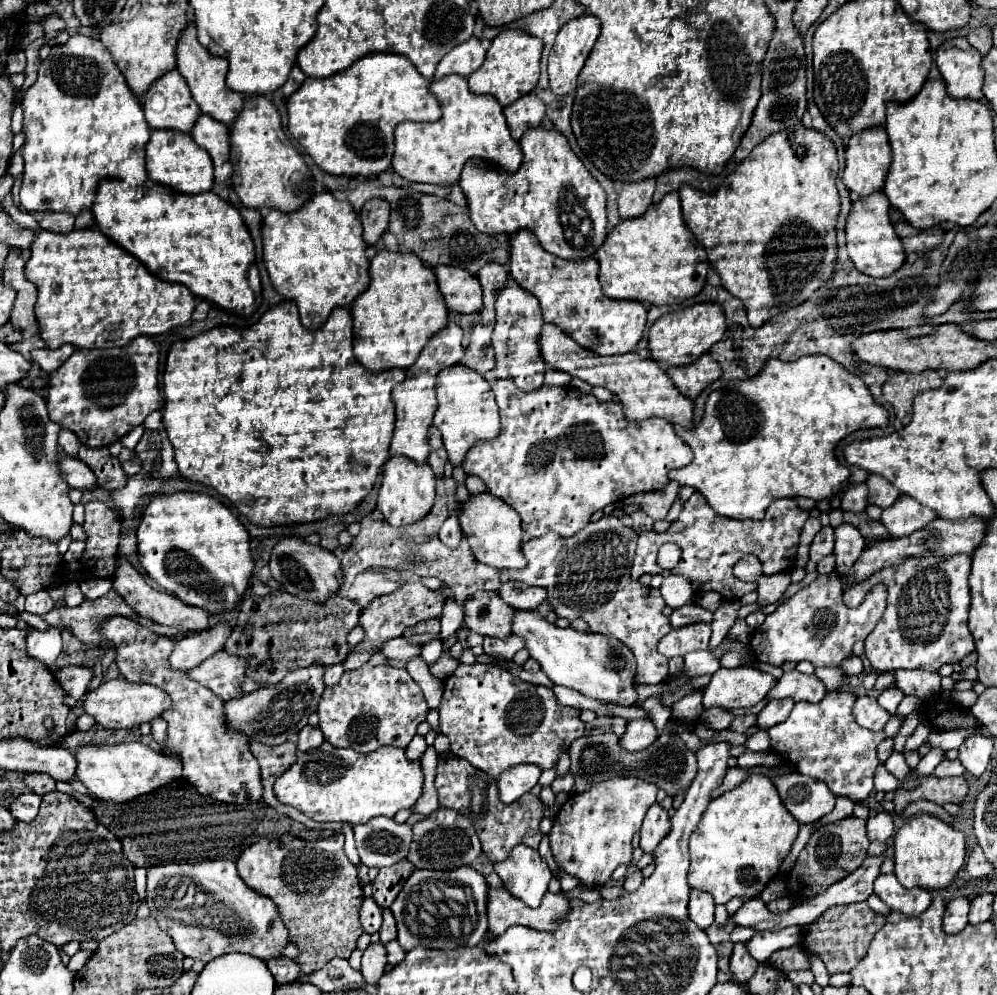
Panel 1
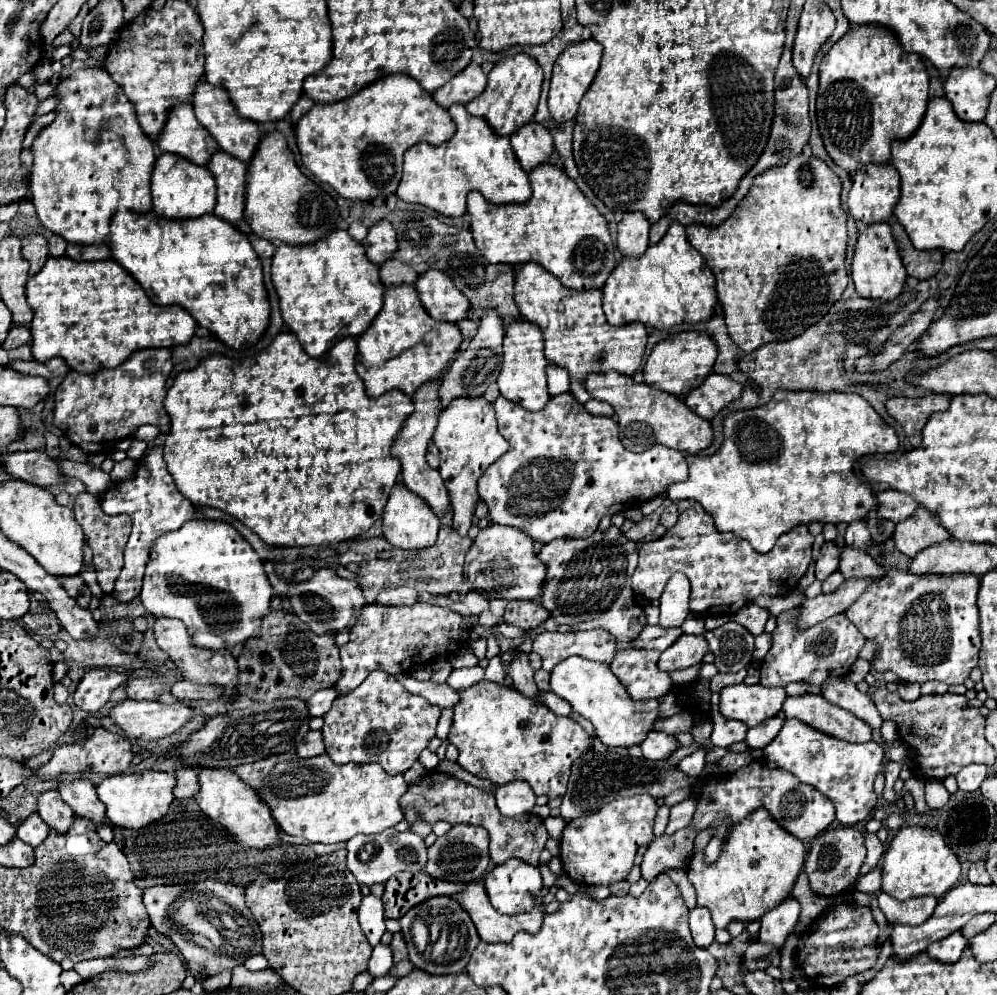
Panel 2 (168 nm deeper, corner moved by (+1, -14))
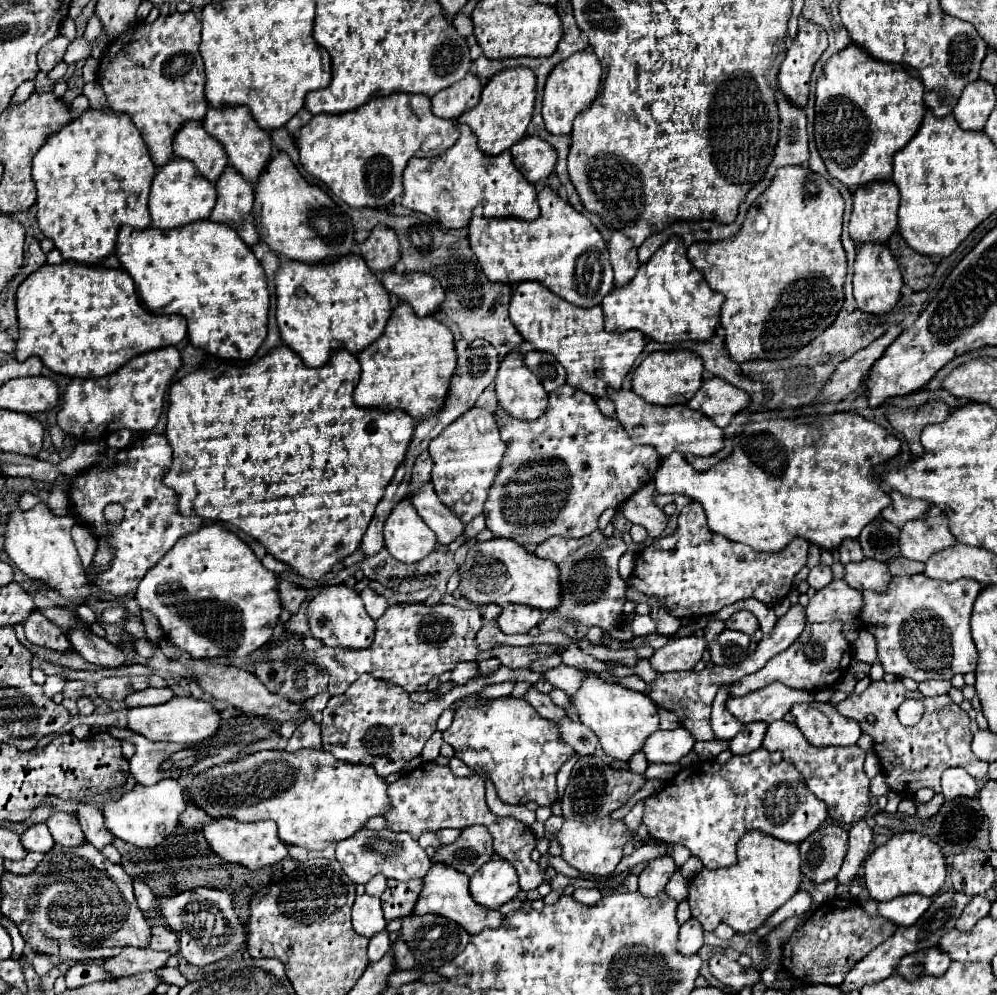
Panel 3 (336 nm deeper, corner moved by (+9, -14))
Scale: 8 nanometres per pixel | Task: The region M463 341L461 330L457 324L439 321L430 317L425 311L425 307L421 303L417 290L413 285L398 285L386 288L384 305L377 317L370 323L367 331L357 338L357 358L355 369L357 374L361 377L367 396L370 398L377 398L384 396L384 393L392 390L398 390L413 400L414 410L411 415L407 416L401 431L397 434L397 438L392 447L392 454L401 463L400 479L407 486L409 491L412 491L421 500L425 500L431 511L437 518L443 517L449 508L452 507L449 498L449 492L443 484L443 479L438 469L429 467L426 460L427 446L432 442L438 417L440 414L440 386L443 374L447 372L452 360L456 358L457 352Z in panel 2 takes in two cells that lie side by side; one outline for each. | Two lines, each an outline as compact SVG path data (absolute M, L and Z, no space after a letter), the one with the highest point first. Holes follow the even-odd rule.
M412 284L392 286L386 288L384 305L373 323L370 323L367 331L357 338L358 352L355 369L364 383L368 397L377 398L384 396L388 391L398 390L412 398L418 388L425 383L442 379L452 360L456 358L462 341L463 335L457 324L430 317Z
M442 379L433 380L430 383L425 383L412 397L414 410L411 415L407 416L401 431L397 434L397 438L392 447L392 454L401 463L400 479L407 486L409 491L412 491L421 500L425 500L431 511L437 518L443 517L449 508L452 507L449 498L449 492L443 484L443 479L438 469L429 467L426 460L427 446L432 442L438 417L440 414L440 386Z

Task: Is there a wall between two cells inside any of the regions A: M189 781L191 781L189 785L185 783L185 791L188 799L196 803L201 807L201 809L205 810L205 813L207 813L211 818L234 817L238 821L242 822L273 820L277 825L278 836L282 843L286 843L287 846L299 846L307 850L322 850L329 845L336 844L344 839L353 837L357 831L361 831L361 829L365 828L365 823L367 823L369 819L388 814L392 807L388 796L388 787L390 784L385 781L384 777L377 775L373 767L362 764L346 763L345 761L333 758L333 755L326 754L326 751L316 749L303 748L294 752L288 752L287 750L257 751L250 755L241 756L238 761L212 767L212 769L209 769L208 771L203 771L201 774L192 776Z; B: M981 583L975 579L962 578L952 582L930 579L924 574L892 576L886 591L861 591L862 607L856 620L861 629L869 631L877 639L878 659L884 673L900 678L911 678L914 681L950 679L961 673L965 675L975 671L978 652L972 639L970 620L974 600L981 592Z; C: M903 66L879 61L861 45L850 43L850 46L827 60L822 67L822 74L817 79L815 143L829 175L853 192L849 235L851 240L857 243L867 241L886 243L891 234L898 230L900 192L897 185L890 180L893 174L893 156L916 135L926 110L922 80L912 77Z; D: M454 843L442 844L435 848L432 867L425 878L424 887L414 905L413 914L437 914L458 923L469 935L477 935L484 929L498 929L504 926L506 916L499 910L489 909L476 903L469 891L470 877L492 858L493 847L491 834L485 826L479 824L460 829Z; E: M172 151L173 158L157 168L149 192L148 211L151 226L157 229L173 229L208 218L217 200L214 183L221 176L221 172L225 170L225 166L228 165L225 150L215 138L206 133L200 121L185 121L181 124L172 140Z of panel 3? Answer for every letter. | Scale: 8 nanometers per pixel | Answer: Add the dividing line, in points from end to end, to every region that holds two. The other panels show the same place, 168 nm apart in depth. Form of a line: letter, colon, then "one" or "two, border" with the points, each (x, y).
A: one
B: one
C: two, border (889, 180), (870, 180), (865, 184), (861, 184), (853, 192)
D: two, border (432, 863), (444, 863), (469, 877)
E: two, border (174, 156), (186, 158), (200, 174), (213, 184)

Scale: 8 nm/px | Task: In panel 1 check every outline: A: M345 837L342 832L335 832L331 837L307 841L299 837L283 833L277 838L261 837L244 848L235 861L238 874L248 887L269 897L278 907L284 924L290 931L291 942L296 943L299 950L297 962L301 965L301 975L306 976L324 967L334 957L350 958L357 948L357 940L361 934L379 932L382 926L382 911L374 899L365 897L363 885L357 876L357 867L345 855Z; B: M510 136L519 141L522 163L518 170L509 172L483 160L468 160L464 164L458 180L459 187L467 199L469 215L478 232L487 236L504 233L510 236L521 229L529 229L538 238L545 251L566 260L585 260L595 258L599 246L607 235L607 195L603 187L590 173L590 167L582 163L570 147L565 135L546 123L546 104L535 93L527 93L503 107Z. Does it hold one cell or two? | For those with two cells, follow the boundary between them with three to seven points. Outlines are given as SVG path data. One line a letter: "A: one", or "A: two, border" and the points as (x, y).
A: two, border (365, 897), (358, 909), (358, 922), (363, 932)
B: two, border (545, 124), (530, 127), (519, 140)

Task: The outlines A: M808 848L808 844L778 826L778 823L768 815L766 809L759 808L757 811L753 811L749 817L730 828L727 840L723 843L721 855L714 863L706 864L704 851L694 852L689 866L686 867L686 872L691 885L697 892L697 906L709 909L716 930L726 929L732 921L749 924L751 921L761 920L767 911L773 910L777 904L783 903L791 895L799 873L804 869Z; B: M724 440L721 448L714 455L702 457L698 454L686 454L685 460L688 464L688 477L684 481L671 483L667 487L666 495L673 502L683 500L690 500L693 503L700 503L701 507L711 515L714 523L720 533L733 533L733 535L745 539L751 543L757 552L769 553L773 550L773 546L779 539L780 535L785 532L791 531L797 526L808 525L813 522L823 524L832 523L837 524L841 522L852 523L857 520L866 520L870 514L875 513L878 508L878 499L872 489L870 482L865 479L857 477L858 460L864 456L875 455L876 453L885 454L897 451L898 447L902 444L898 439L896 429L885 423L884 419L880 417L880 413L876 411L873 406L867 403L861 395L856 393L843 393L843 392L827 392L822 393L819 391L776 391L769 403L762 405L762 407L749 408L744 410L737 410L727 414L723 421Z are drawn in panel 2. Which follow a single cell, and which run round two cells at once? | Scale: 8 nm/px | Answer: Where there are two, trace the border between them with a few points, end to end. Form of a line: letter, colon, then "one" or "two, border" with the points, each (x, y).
A: one
B: one

